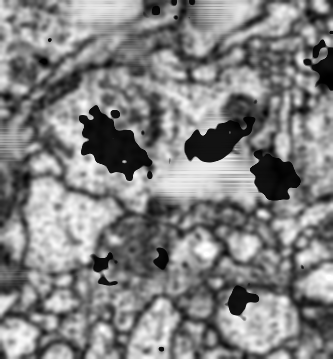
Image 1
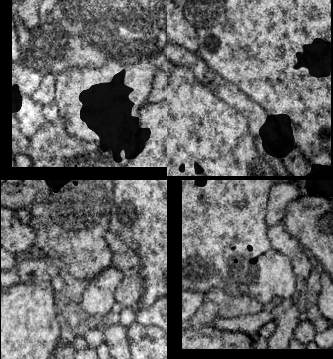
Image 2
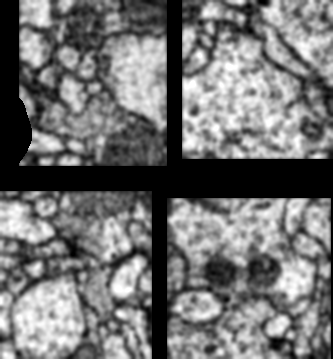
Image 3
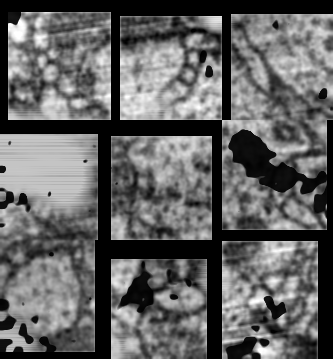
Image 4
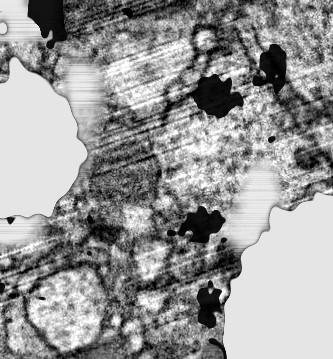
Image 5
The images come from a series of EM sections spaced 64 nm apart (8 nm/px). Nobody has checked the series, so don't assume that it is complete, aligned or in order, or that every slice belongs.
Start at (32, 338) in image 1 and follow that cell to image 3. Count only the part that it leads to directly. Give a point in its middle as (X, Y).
(34, 48)

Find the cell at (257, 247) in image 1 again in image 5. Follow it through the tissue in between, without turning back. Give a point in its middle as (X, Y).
(152, 254)

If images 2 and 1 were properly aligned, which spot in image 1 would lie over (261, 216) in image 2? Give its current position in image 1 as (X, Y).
(185, 85)

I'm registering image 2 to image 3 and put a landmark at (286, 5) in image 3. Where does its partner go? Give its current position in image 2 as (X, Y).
(235, 47)

